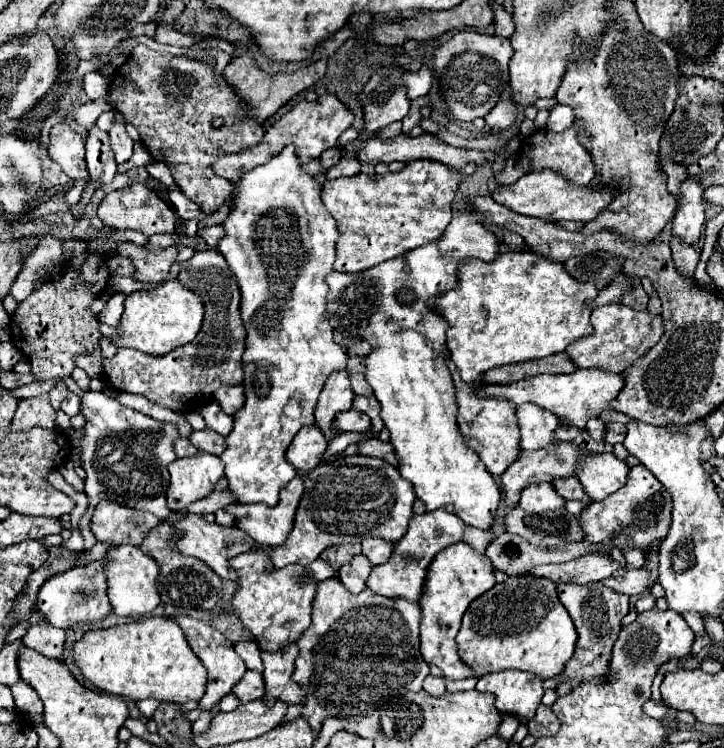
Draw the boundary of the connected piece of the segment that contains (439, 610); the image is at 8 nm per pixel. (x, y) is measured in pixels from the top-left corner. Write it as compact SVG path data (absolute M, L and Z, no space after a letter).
M457 542L449 548L445 548L443 552L439 552L439 556L435 556L431 566L427 568L423 594L419 598L421 654L427 664L439 666L443 670L443 674L451 680L463 680L463 678L473 676L471 668L467 668L459 660L455 636L459 632L461 618L463 618L467 606L493 586L495 586L495 576L493 576L493 566L491 566L489 558L477 554L473 548L469 548L463 542Z

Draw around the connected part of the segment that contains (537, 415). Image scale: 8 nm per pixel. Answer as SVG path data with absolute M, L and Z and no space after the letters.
M521 404L517 408L517 420L521 426L521 448L523 450L549 448L557 442L553 436L553 432L559 426L559 420L555 420L555 414L535 404Z

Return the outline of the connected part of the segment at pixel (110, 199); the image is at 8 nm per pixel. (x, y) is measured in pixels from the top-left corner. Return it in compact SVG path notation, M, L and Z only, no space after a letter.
M131 184L129 188L111 192L103 198L101 206L97 208L97 216L99 220L107 226L107 228L115 228L115 230L137 230L145 236L153 236L153 234L171 234L175 230L175 212L169 204L165 204L153 190L149 190L145 184Z

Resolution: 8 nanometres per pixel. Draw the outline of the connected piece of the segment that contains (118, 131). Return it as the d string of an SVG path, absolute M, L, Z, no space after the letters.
M115 112L115 122L109 130L109 136L111 136L111 148L115 152L115 160L117 164L123 164L131 158L133 154L133 140L129 138L127 134L127 128L125 128L125 118L121 112Z

